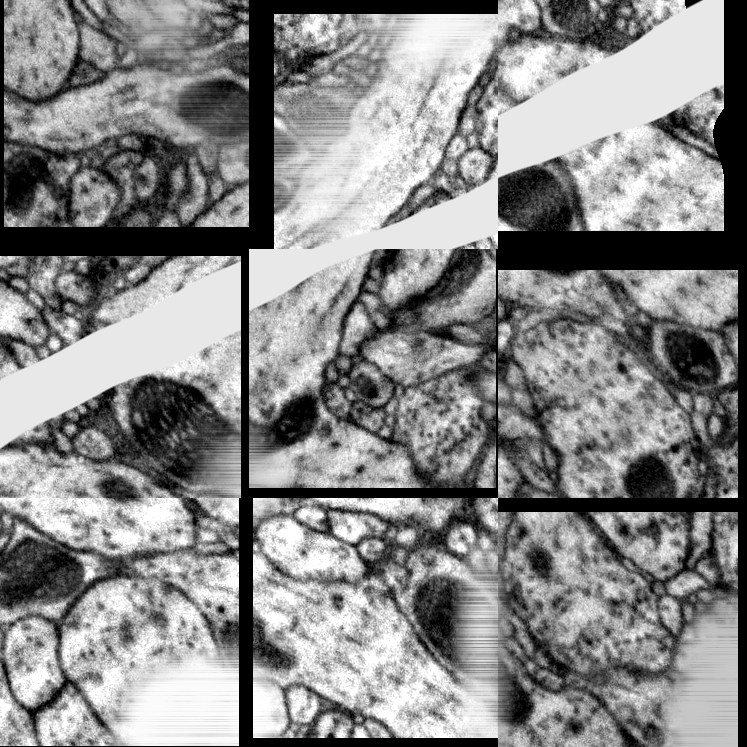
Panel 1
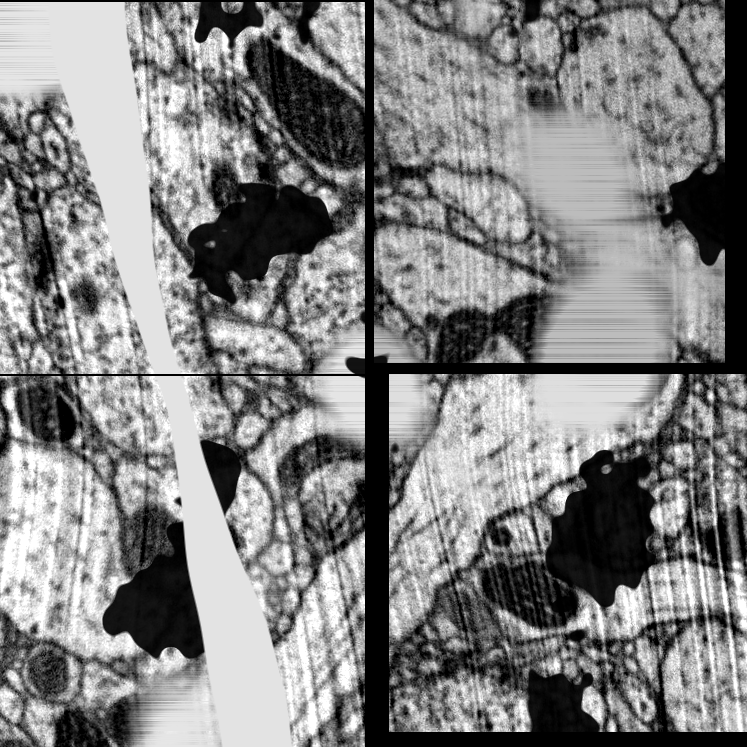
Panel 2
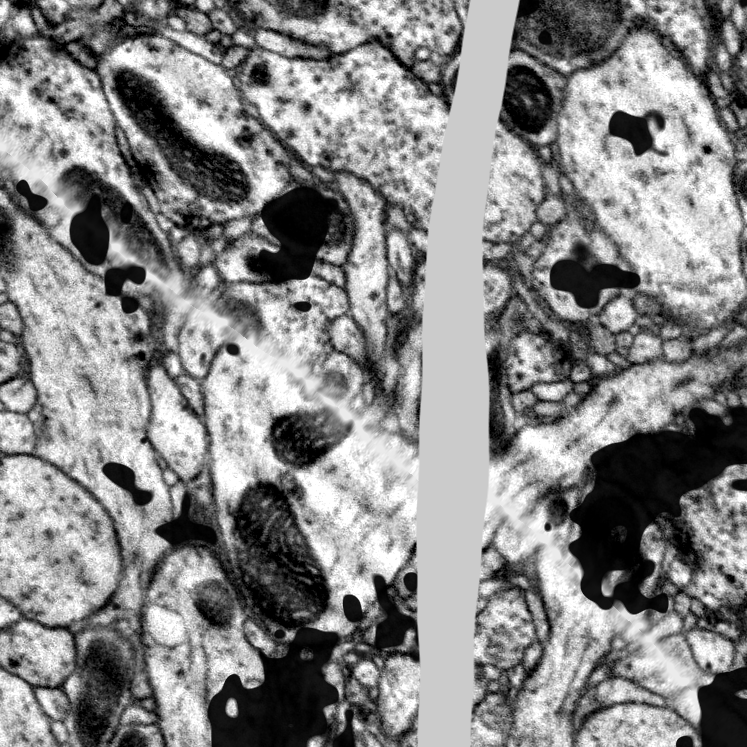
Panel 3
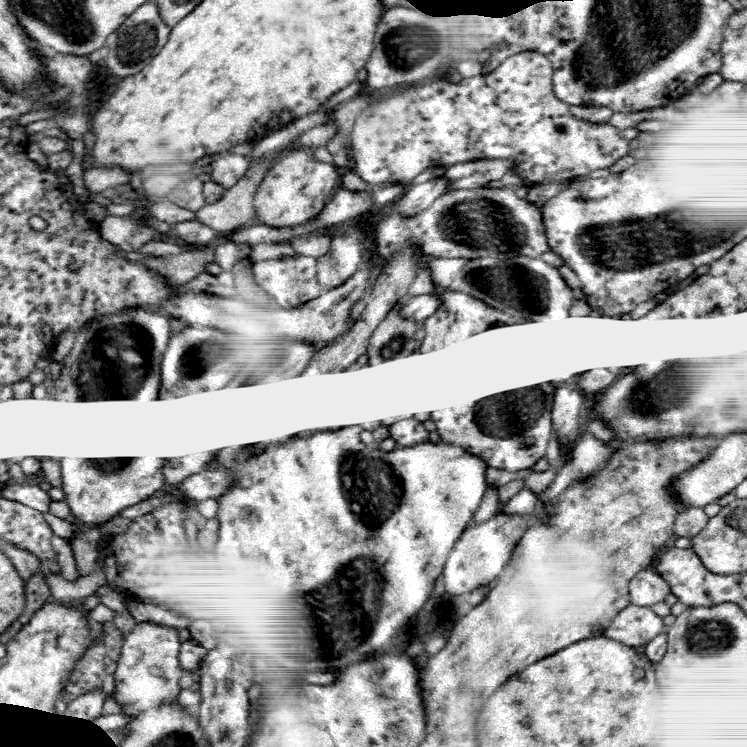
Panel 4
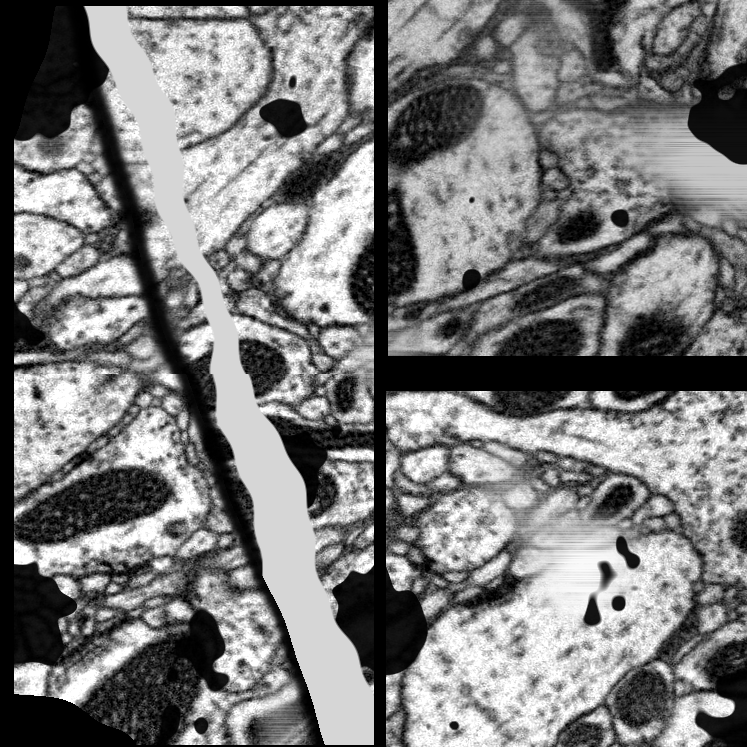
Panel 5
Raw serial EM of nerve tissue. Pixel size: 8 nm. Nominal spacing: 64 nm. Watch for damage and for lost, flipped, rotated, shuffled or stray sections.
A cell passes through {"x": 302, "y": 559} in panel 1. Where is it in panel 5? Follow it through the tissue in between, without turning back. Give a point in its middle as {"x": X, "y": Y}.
{"x": 272, "y": 235}

